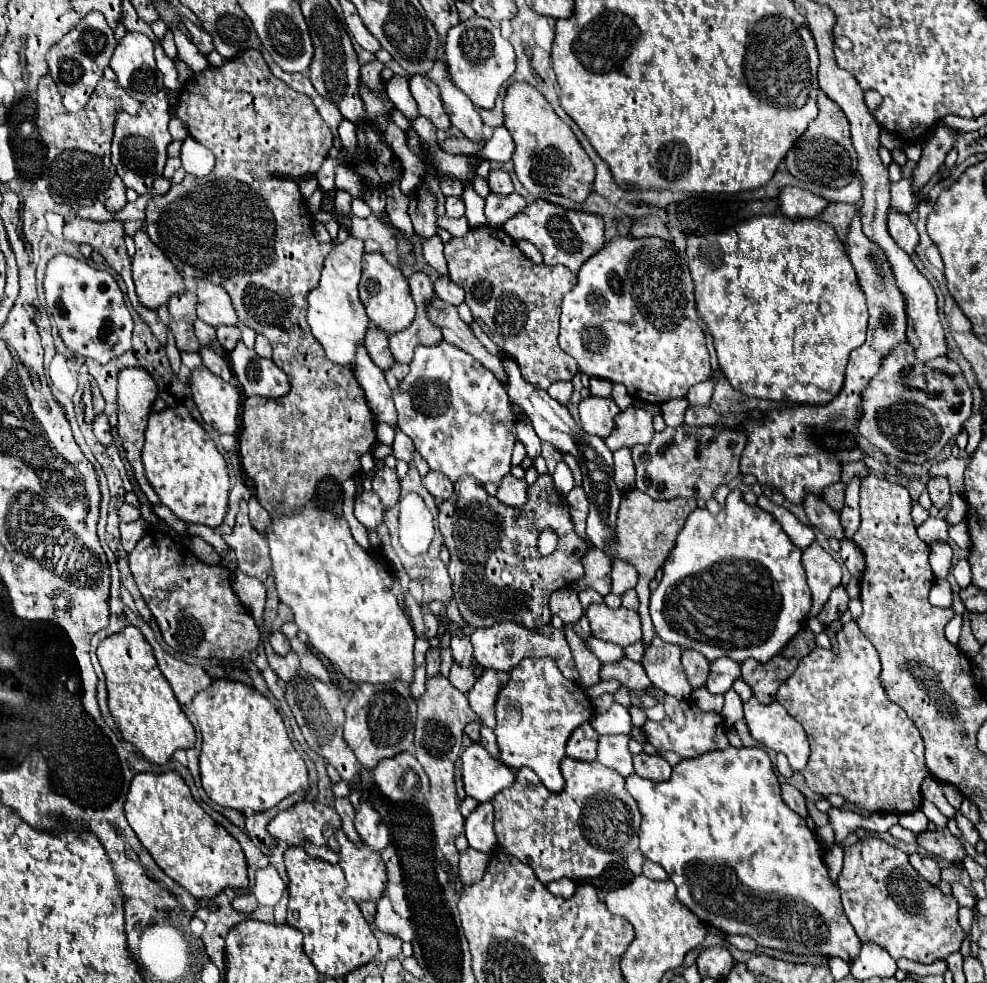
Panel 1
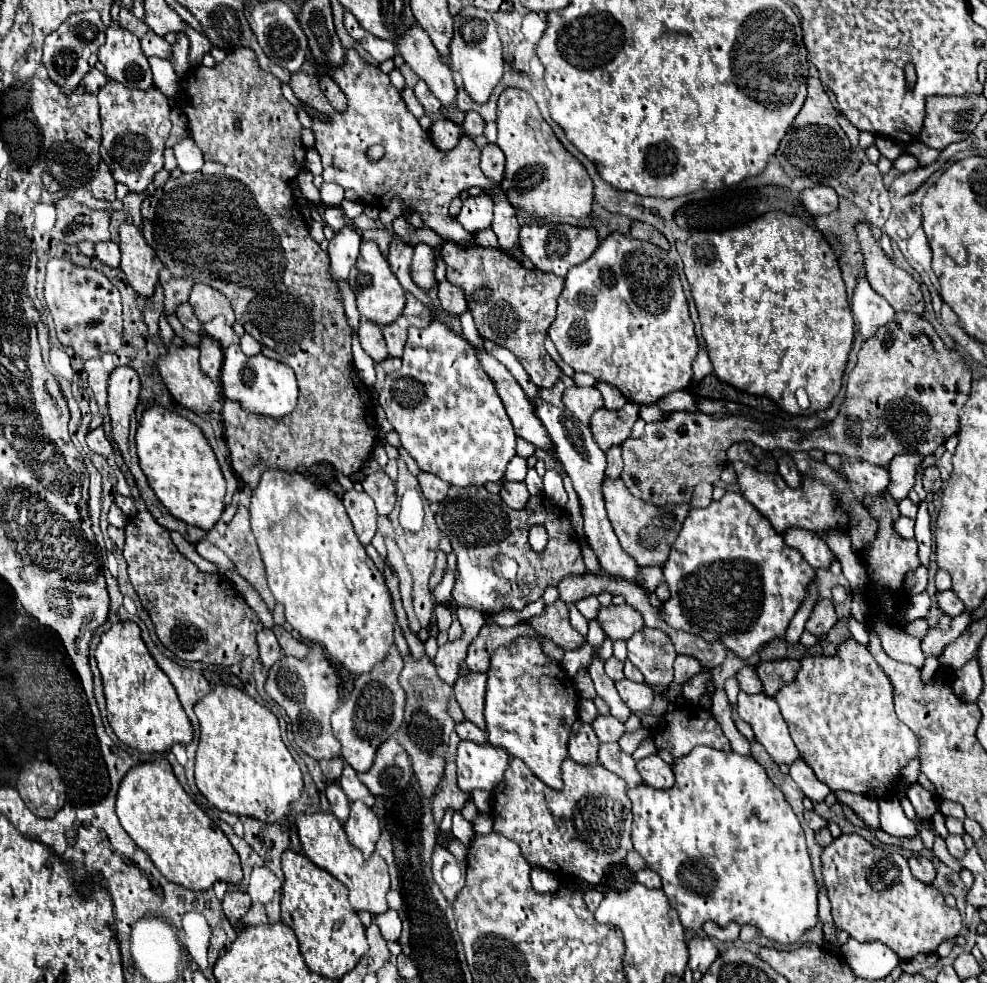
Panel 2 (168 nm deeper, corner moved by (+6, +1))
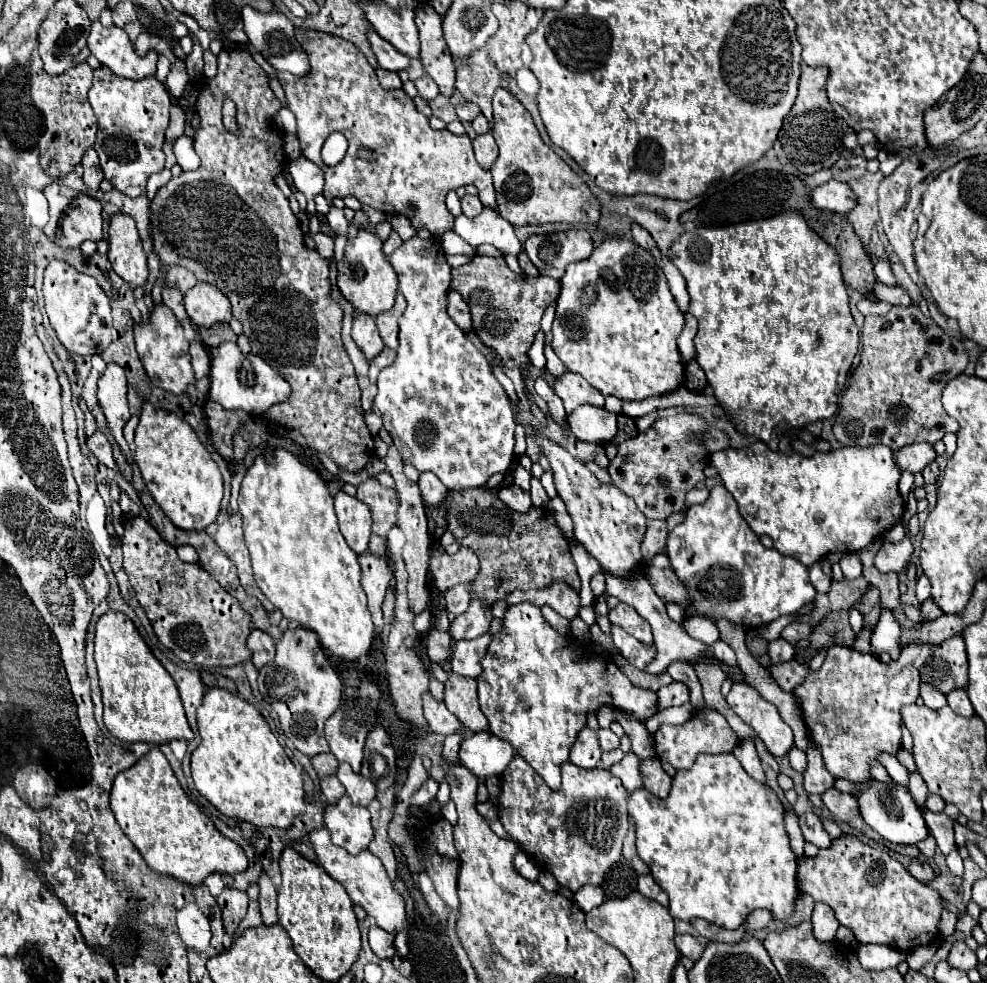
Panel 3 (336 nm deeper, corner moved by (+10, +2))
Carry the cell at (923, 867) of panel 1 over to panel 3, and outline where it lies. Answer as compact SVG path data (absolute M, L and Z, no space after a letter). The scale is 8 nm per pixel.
M914 859L914 861L910 863L908 871L910 871L912 877L916 877L916 879L922 881L922 883L930 883L930 881L934 879L934 869L932 869L926 861L922 861L922 859Z

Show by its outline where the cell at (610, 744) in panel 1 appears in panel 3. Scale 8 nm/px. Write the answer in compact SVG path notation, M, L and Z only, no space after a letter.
M630 751L620 763L616 763L610 769L610 773L616 775L622 781L622 785L626 787L628 793L632 793L632 791L636 791L636 789L642 787L642 777L640 777L638 765L640 765L640 759Z

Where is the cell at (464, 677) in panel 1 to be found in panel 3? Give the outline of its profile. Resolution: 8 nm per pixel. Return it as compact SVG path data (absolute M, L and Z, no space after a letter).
M456 585L452 589L446 591L446 609L448 612L454 613L454 615L460 615L468 609L468 603L470 603L470 591L466 585Z

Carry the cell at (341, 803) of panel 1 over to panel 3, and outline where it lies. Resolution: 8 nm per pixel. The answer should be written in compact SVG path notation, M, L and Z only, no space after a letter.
M326 775L326 777L322 777L322 779L320 779L320 789L322 789L324 797L326 797L326 803L330 803L330 805L334 805L334 801L338 801L338 799L344 795L344 787L342 787L342 783L338 781L336 775Z

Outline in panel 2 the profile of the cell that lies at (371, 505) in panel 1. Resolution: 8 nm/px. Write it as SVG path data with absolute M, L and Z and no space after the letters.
M266 470L262 474L250 504L252 532L256 536L268 572L268 586L276 602L286 608L286 620L296 632L300 632L306 642L320 644L328 652L328 656L338 660L350 674L370 672L378 662L386 658L386 654L394 646L396 612L392 606L392 596L382 572L374 566L364 550L364 546L370 544L376 532L376 516L378 514L374 500L366 492L350 490L340 500L334 492L316 488L302 474L292 476L280 470Z

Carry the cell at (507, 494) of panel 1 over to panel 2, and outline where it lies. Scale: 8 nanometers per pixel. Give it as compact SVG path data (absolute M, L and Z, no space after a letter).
M504 480L502 482L502 490L500 490L500 498L514 510L520 510L526 506L530 494L526 490L526 484L524 482L508 482Z

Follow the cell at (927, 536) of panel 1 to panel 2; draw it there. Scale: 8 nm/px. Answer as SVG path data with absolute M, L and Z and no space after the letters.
M900 516L896 522L898 522L896 528L898 528L898 532L902 534L902 538L914 538L914 520L912 520L912 518Z

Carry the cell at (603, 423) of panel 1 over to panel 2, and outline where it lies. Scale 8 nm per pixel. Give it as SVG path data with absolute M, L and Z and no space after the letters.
M566 388L562 400L564 406L586 426L590 424L594 410L604 408L604 398L596 388Z

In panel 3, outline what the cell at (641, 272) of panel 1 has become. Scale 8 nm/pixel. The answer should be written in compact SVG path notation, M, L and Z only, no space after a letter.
M608 237L602 245L598 245L592 251L592 255L586 261L576 261L576 263L570 263L566 267L566 273L560 281L560 295L556 299L556 317L554 317L554 325L552 325L552 333L554 333L552 349L560 357L560 361L568 367L568 371L582 375L604 397L614 395L622 401L642 401L646 397L664 395L664 393L674 391L676 387L680 387L682 377L684 377L684 363L682 363L682 357L680 357L680 351L678 351L678 345L676 345L676 337L682 333L682 327L684 327L684 313L678 309L678 305L676 305L676 301L674 301L674 297L668 289L666 277L664 277L660 265L650 255L650 251L638 247L634 241L630 241L626 237Z

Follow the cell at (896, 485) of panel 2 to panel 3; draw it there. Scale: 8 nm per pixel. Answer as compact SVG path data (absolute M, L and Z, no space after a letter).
M914 443L914 445L902 447L900 451L896 451L894 457L902 471L918 473L936 459L936 451L932 443Z

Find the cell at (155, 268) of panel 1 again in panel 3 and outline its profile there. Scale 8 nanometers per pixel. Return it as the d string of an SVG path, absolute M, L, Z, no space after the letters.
M116 213L108 229L108 261L112 269L132 287L142 287L148 277L146 253L130 215Z

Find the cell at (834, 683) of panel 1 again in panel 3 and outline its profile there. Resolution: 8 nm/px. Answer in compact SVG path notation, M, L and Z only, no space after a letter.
M908 645L902 649L898 661L882 663L874 655L858 653L850 647L830 647L820 671L810 671L800 687L794 689L796 703L802 709L802 719L812 735L812 741L822 753L824 765L832 777L848 779L848 781L866 781L870 777L870 761L876 759L878 751L886 751L896 755L902 747L902 731L900 731L900 709L918 699L920 677L918 667L932 655L934 645Z

